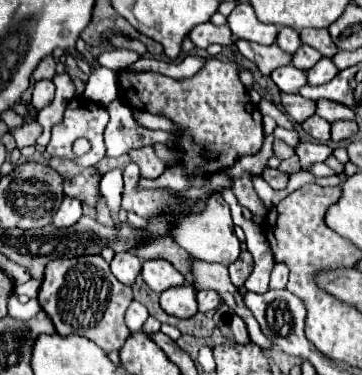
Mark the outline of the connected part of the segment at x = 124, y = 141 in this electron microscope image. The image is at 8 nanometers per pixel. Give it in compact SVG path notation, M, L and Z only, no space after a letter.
M115 99L107 105L111 115L107 129L105 129L105 147L109 157L119 157L129 153L131 149L139 149L153 143L163 143L167 147L175 147L179 135L167 131L153 131L143 127L133 113L123 105L121 99Z

